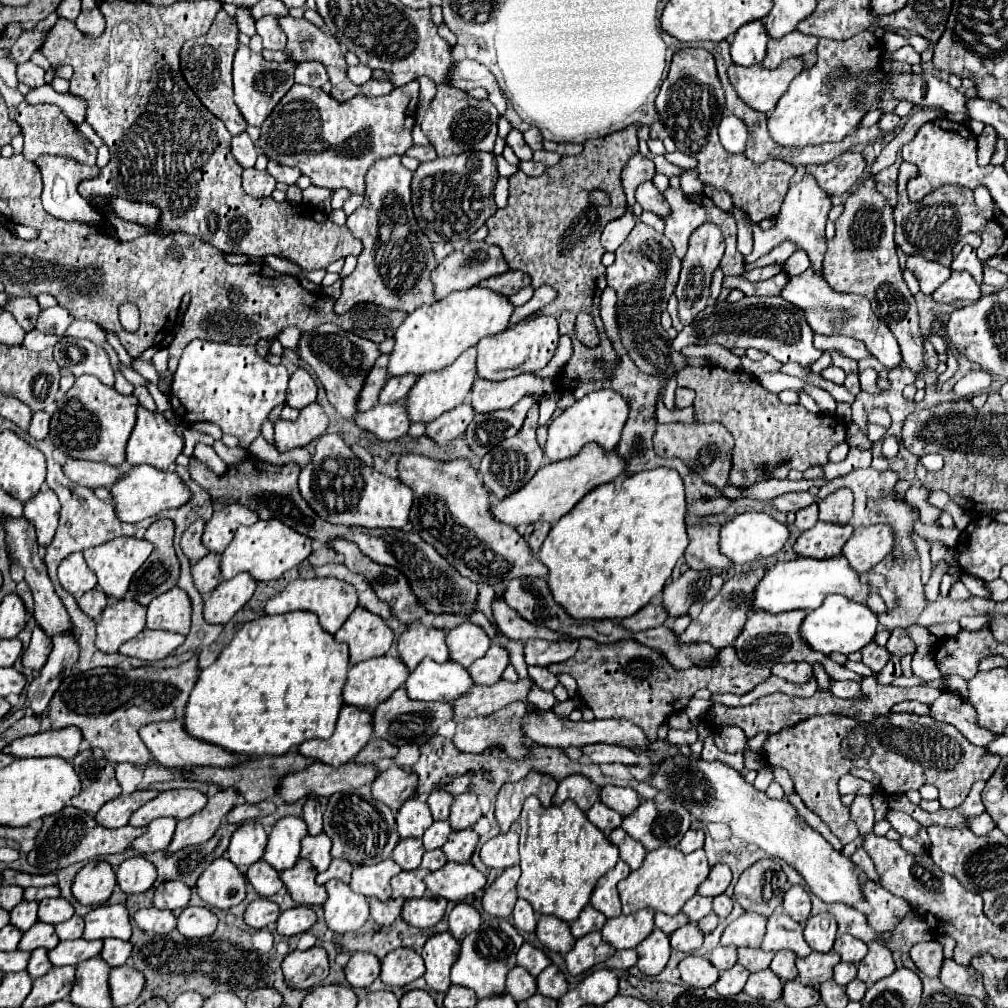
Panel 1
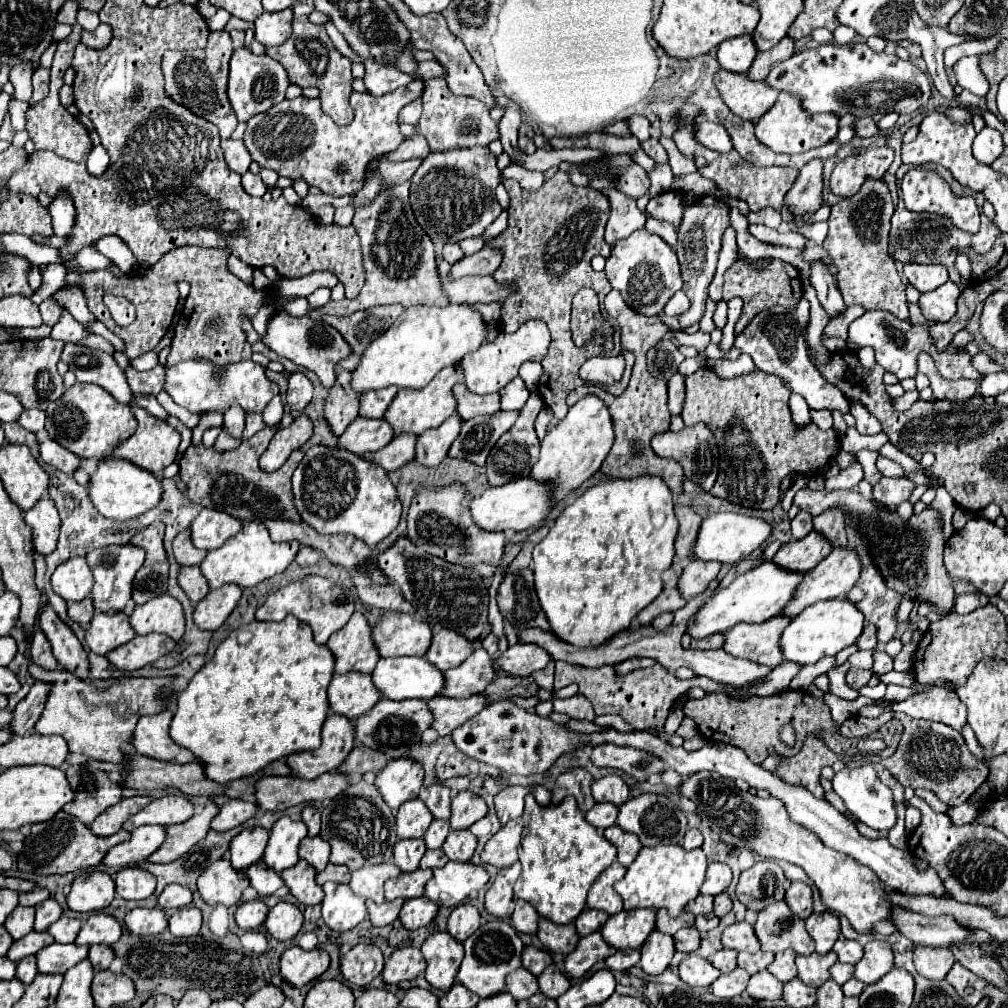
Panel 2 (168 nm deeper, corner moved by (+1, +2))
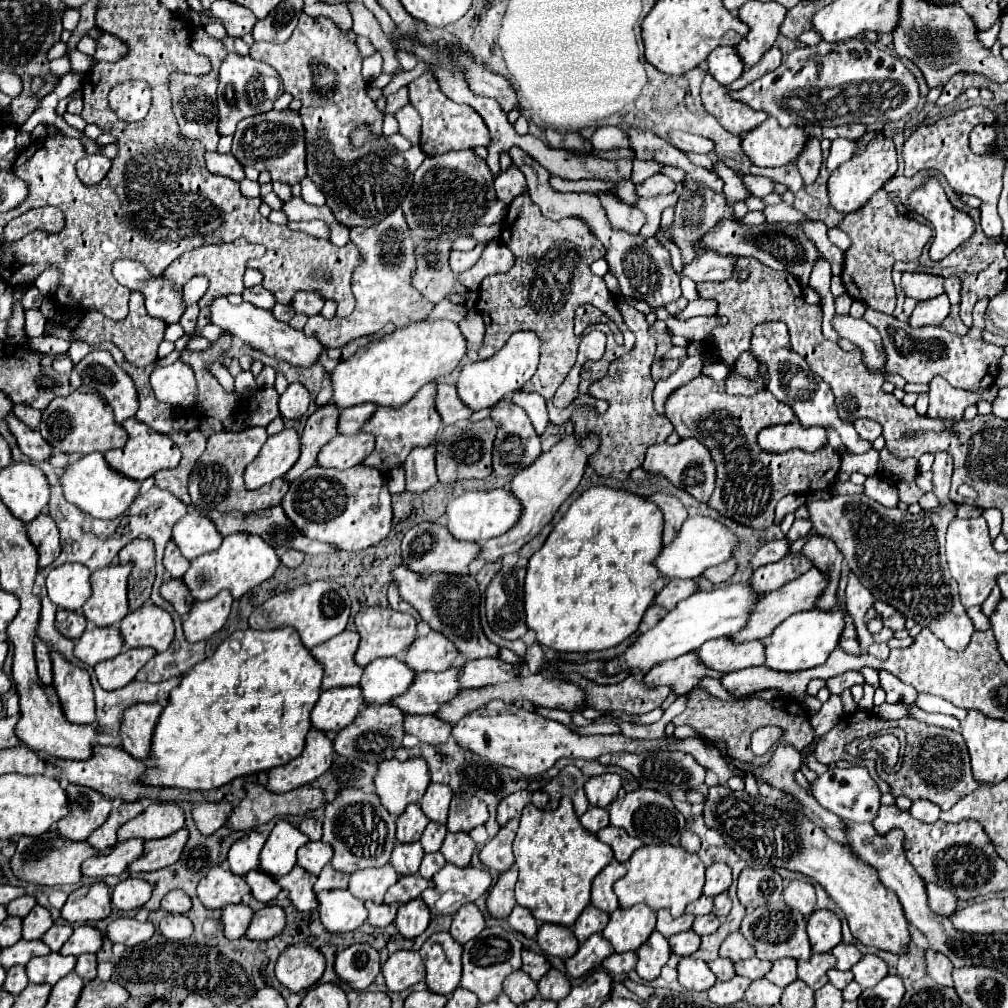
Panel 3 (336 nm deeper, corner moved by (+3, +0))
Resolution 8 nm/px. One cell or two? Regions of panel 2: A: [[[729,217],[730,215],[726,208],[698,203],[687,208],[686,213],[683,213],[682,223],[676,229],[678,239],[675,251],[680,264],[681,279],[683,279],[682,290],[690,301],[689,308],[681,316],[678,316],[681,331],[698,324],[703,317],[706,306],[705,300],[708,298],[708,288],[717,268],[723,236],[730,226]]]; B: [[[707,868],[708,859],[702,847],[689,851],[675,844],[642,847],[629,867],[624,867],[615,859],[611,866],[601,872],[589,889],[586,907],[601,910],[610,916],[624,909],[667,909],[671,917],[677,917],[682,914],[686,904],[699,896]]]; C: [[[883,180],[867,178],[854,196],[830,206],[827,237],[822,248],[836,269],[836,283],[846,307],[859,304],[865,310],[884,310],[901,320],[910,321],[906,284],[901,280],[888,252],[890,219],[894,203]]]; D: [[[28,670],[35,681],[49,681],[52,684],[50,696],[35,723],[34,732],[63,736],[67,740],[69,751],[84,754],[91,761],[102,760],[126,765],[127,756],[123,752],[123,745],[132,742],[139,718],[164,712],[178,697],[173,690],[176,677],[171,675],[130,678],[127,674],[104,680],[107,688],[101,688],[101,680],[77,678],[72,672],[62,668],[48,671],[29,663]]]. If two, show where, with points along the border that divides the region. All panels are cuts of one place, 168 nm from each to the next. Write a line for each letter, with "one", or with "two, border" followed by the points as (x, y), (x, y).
A: one
B: two, border (626, 867), (624, 875), (613, 885), (614, 891), (621, 899), (624, 908)
C: one
D: one

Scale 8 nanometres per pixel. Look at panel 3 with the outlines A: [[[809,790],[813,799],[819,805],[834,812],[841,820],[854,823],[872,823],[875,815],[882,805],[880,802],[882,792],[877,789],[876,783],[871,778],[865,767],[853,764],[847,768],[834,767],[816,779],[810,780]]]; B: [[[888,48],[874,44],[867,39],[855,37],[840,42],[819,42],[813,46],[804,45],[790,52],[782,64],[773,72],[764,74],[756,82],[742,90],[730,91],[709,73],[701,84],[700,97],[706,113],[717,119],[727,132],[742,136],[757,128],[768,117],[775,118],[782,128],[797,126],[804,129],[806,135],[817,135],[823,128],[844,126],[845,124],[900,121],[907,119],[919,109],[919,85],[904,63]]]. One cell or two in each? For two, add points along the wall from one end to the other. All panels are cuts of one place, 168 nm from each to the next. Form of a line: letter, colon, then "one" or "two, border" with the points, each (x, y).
A: one
B: two, border (729, 90), (727, 93), (734, 100), (740, 101), (750, 108), (761, 110), (768, 116)

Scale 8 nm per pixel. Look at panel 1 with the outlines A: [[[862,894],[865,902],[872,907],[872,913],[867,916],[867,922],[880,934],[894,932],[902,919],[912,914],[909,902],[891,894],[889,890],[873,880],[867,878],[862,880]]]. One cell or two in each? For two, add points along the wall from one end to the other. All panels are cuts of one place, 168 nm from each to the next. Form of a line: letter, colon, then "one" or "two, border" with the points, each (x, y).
A: one

